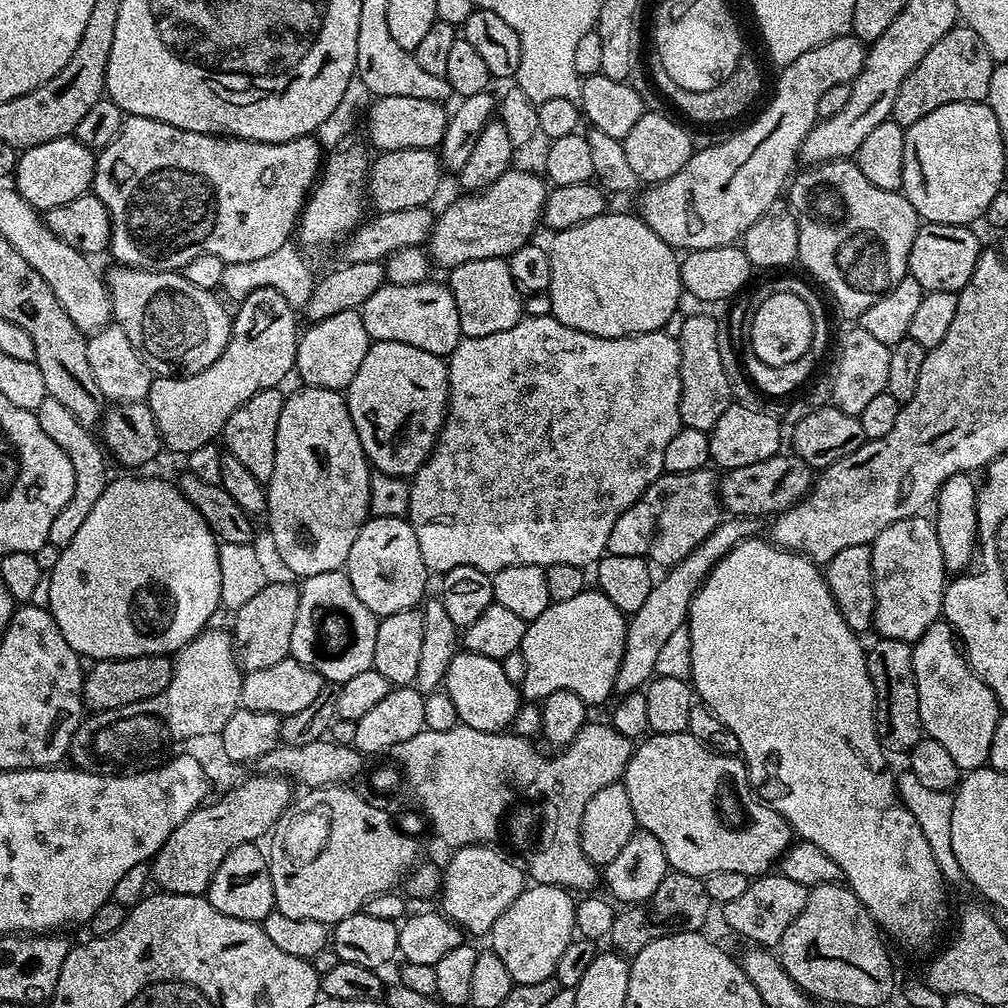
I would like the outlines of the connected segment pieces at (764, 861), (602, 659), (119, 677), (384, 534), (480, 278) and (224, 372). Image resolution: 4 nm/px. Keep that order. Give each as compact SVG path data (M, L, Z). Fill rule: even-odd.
M688 731L679 732L678 734L662 734L661 736L652 734L647 738L641 739L632 749L632 757L624 771L622 783L626 794L630 794L630 806L636 815L637 825L641 829L647 830L650 834L654 834L654 838L658 838L658 842L662 842L662 850L666 850L669 869L681 876L703 878L710 874L718 874L718 870L730 870L737 874L746 874L750 878L762 876L771 869L768 867L772 863L773 867L783 857L784 853L788 851L788 847L794 842L794 833L792 827L786 822L786 818L774 811L759 795L753 794L751 796L748 793L750 781L748 769L743 759L726 752L717 752L715 748L710 748L698 738L691 736Z
M585 590L575 598L569 598L567 602L549 604L546 610L542 610L542 614L538 614L538 618L530 621L520 643L518 656L519 659L524 659L523 699L543 702L547 696L554 694L554 690L570 690L589 706L602 703L608 695L613 695L616 687L627 629L625 613L620 612L618 606L614 606L614 602L610 602L610 598L606 598L606 594L598 590Z
M120 656L116 660L95 661L84 673L84 707L93 713L116 712L131 704L143 705L162 694L170 684L172 660L163 656Z
M403 516L365 520L358 538L354 538L354 546L350 546L346 571L354 594L378 618L417 607L425 599L424 583L430 579L422 562L422 550L418 550L418 538L414 538L412 525Z
M478 258L474 262L462 262L462 266L451 269L446 283L454 294L454 306L458 306L458 322L460 334L464 338L486 338L486 334L502 334L502 330L510 330L525 315L526 309L520 299L520 287L514 282L514 274L510 274L507 259Z
M272 288L254 290L237 308L226 350L213 364L193 376L156 376L152 381L146 403L167 451L187 454L213 443L238 406L262 390L280 388L288 372L290 376L295 369L297 309Z

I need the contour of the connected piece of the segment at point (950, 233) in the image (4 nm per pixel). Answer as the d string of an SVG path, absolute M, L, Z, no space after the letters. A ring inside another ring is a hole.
M921 223L918 234L914 238L914 246L910 246L908 259L908 275L913 276L925 292L955 292L960 293L970 282L970 274L974 274L974 266L978 262L982 245L978 237L972 233L971 227L962 224L929 224Z

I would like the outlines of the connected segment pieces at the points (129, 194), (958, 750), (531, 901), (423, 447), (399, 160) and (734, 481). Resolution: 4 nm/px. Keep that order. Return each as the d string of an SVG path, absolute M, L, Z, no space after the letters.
M125 115L114 142L110 142L106 148L99 149L91 187L91 191L106 206L112 223L112 237L108 248L116 259L113 261L125 268L175 272L184 269L191 260L198 258L198 254L214 254L214 258L222 258L225 264L251 262L272 254L278 247L293 239L298 228L300 211L304 208L304 201L307 200L308 193L312 191L322 171L322 152L320 156L320 144L316 139L315 135L311 135L277 144L267 144L257 140L237 140L206 132L183 132L178 126L170 126L166 122Z
M943 619L934 621L926 634L912 644L912 661L914 678L918 682L920 726L927 739L939 742L961 770L985 767L994 726L998 726L1002 709L990 686L986 686L968 665L952 625Z
M533 883L525 887L523 894L500 915L498 922L494 922L490 933L492 939L490 950L498 954L506 970L510 970L513 985L542 982L555 977L558 958L562 958L566 946L570 946L570 942L576 935L576 900L573 893L569 889L556 888L552 884Z
M378 340L369 343L366 358L362 358L362 366L358 366L358 374L354 374L348 384L346 399L354 430L358 430L369 465L382 474L411 478L427 462L448 412L448 365L445 357L418 350L418 346L406 346L406 342Z
M433 149L390 150L380 152L377 157L371 161L366 181L367 199L377 213L410 210L410 206L423 208L433 203L442 173L442 161Z
M777 454L766 458L766 462L727 469L718 480L721 509L732 518L772 518L787 508L793 508L801 498L811 492L814 469L794 454L784 455Z

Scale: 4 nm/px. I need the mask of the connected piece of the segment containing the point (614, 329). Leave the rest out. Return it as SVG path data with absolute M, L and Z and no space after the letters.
M605 211L603 216L590 218L590 222L582 222L578 226L570 226L570 230L562 230L555 233L550 243L550 286L546 293L546 299L552 303L551 315L555 316L558 322L570 326L574 330L582 330L586 334L594 334L602 338L622 338L623 336L640 336L643 332L658 332L665 327L664 323L676 312L682 297L682 285L680 283L680 260L677 249L671 248L666 241L658 238L654 230L639 215L627 216L624 212Z

